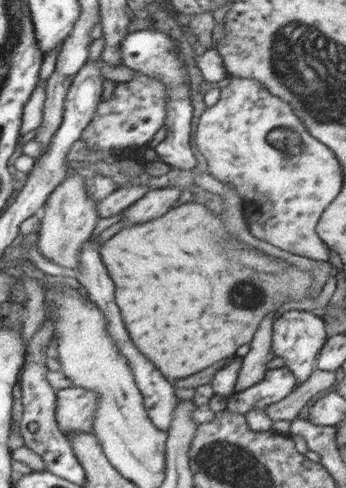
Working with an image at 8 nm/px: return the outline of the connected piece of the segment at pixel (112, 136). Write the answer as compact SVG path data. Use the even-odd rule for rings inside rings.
M134 71L130 82L117 83L112 96L99 102L89 125L82 131L81 139L88 150L110 150L116 157L130 157L131 151L141 151L157 135L161 135L167 117L167 92L165 84L159 78L146 77ZM115 152L123 152L117 155Z

